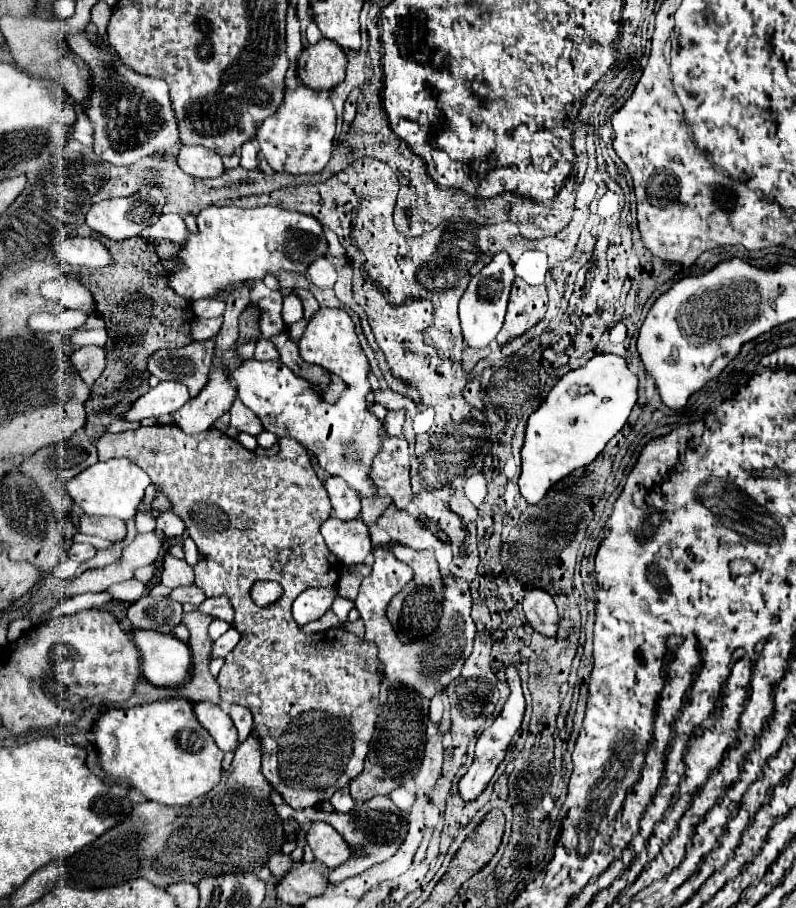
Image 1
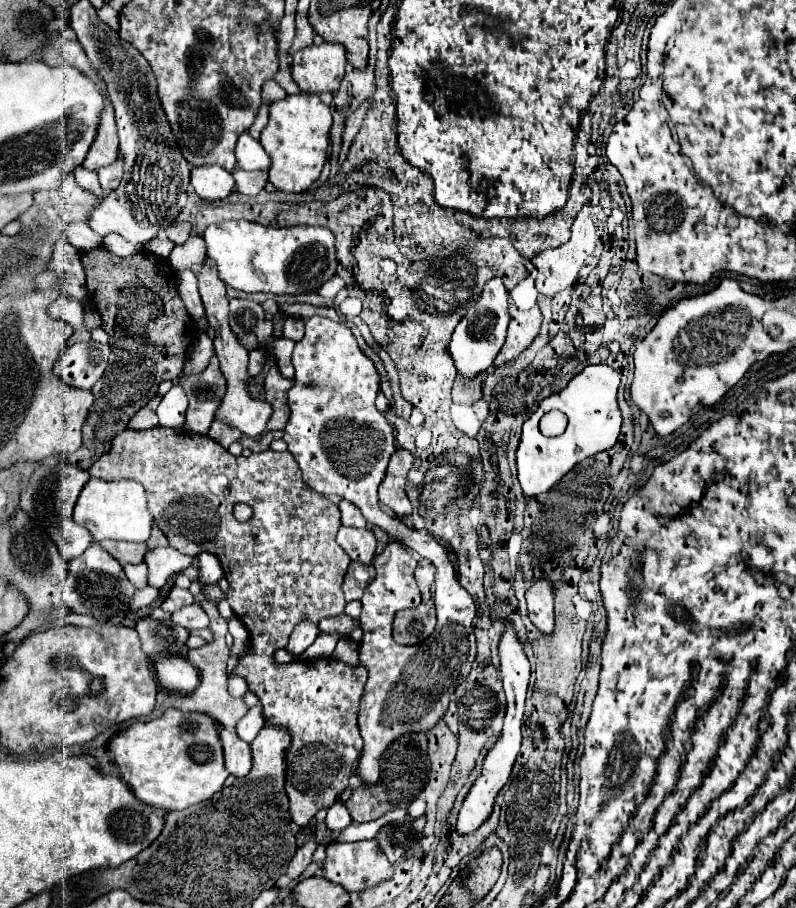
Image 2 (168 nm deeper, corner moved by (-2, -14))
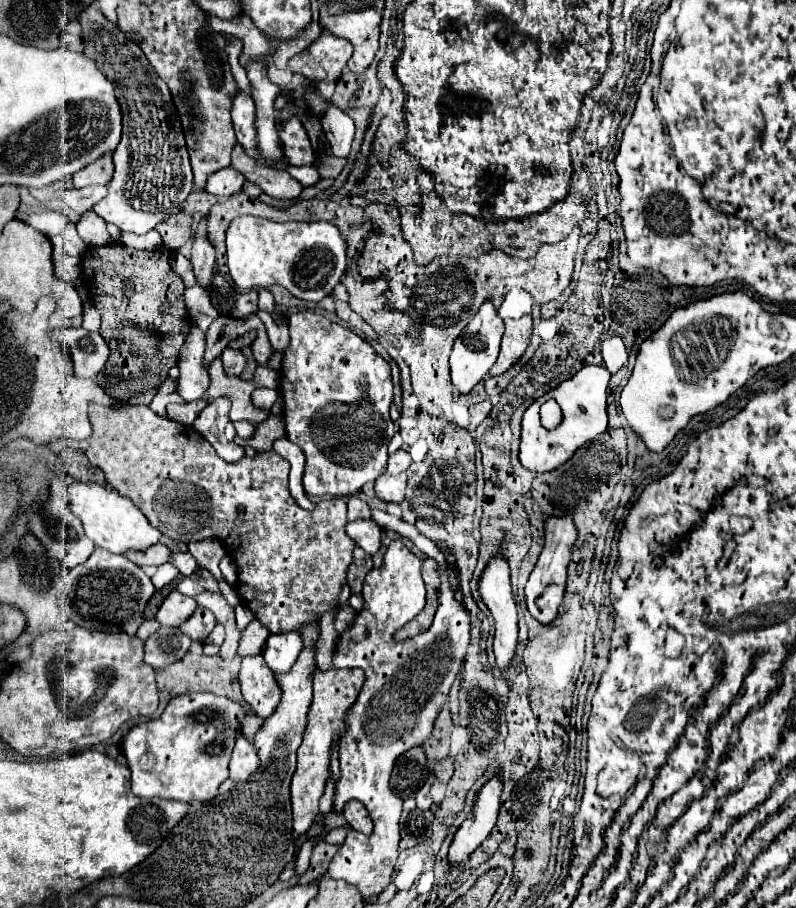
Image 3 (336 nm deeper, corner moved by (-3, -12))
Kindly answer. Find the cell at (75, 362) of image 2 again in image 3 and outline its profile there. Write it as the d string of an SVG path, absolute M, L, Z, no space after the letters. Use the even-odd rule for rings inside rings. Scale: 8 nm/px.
M61 328L53 336L65 346L73 360L73 374L77 378L93 378L105 368L111 354L109 344L99 332L87 332L83 328Z

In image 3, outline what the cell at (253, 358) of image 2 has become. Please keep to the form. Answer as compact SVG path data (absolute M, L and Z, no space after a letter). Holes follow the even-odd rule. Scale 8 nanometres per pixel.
M227 346L221 354L221 360L223 360L223 366L225 366L225 372L229 372L231 376L239 376L247 364L247 358L241 350L237 348L231 348Z

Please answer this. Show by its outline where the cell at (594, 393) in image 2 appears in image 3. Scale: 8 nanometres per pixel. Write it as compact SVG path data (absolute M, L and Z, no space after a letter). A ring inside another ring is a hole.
M583 366L573 378L561 382L557 388L545 392L537 398L523 414L521 422L521 448L519 448L519 462L523 468L535 474L545 474L561 464L565 464L583 444L591 442L599 434L609 430L609 416L607 416L607 386L609 386L611 372L605 366ZM547 400L557 400L563 410L563 422L557 430L545 430L539 424L539 408Z

